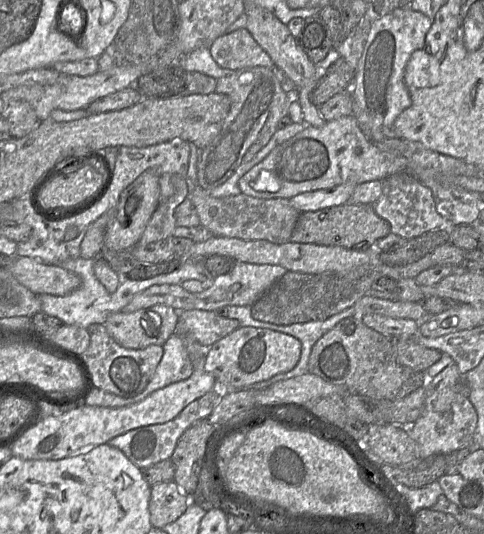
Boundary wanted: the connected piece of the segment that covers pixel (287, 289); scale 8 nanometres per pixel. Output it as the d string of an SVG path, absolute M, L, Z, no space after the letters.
M448 242L438 246L420 260L405 266L388 266L381 262L322 274L287 271L250 306L251 314L259 321L276 325L324 320L354 306L366 294L370 285L381 277L389 277L396 281L404 278L415 279L422 271L436 265L464 267L465 255L466 251Z

